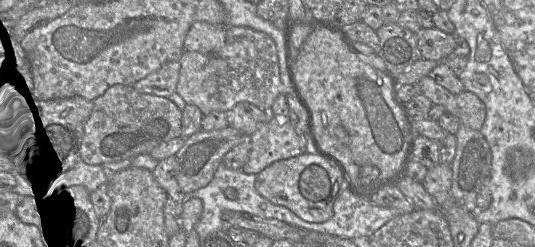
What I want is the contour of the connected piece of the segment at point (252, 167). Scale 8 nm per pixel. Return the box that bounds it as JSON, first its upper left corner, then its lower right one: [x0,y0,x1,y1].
[241,117,310,175]

